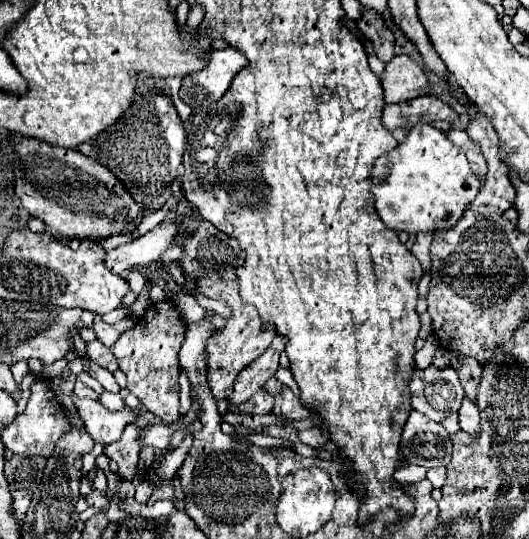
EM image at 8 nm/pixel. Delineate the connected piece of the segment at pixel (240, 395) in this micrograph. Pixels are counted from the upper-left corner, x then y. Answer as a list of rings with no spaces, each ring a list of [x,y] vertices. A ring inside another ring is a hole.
[[[273,338],[269,350],[265,354],[261,354],[251,366],[247,366],[247,370],[243,370],[243,374],[239,374],[239,378],[235,380],[235,388],[233,394],[229,396],[229,400],[233,404],[241,404],[245,400],[249,400],[257,390],[263,388],[263,384],[275,376],[277,368],[279,368],[279,354],[283,352],[283,346],[287,342],[283,342],[283,338]]]

